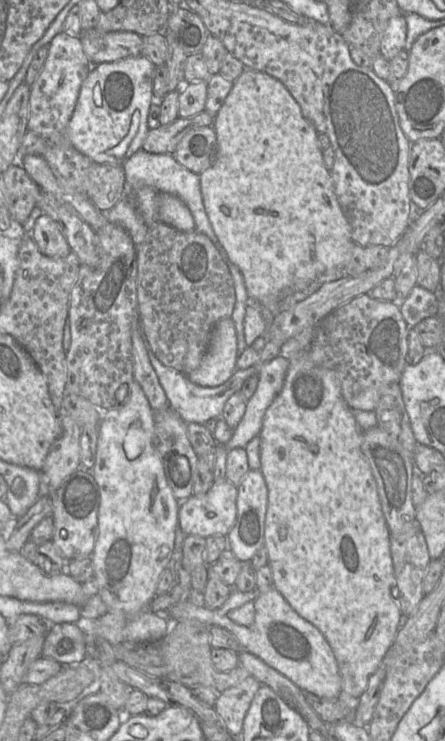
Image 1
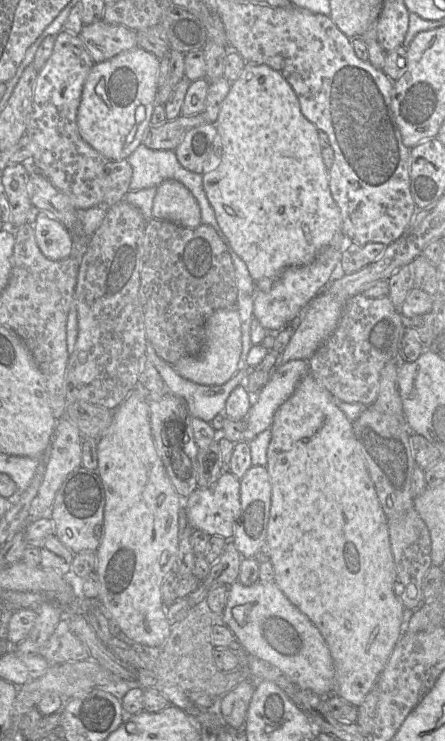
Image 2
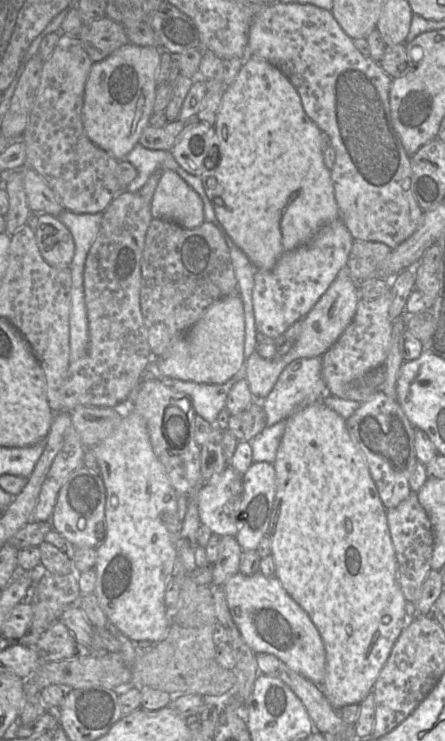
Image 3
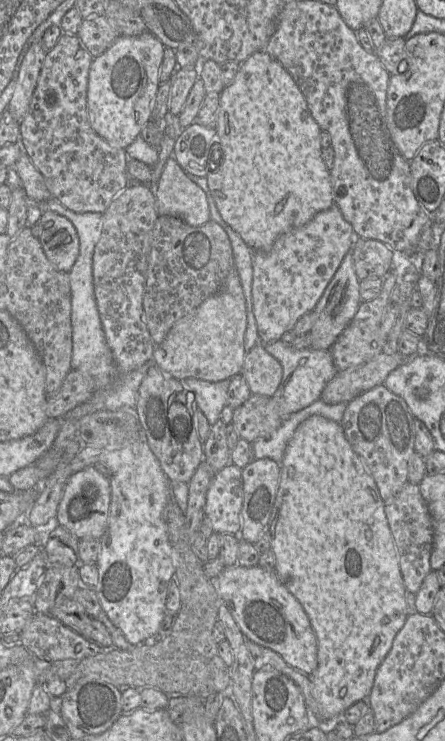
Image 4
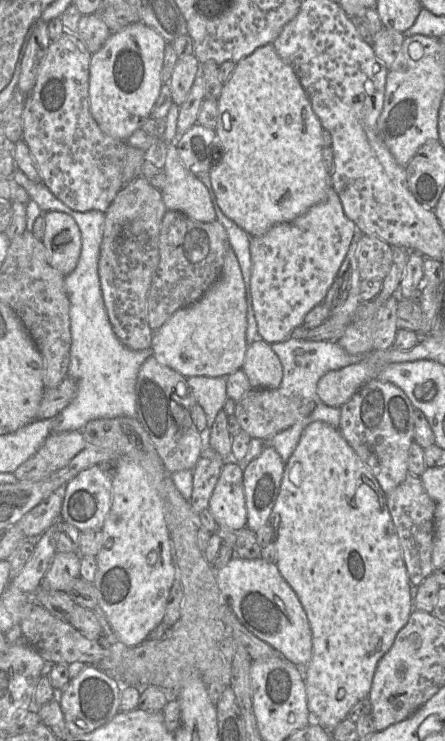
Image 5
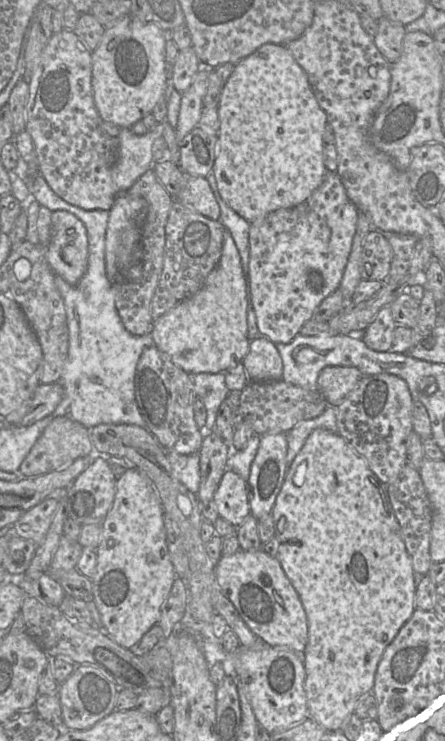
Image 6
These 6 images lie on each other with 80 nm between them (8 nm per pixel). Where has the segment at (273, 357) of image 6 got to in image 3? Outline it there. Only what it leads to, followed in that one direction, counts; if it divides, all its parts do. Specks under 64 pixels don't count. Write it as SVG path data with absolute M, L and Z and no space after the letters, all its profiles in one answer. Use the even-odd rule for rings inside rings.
M256 350L246 359L245 378L255 400L262 400L269 395L288 364L282 359L264 359Z

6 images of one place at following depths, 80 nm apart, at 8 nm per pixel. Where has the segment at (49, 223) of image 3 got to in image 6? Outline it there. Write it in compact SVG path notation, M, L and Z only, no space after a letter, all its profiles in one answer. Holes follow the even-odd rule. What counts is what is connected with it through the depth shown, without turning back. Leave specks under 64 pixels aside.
M64 210L51 214L51 239L47 261L53 272L69 285L77 285L88 267L88 239L84 224Z

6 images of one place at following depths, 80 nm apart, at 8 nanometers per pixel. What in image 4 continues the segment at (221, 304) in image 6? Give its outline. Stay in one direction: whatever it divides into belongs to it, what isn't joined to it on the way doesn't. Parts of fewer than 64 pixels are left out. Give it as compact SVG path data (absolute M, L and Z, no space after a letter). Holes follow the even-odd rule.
M233 269L217 293L177 321L165 340L155 346L153 364L177 380L195 378L219 382L231 379L237 374L242 374L246 327L245 295L239 273Z

